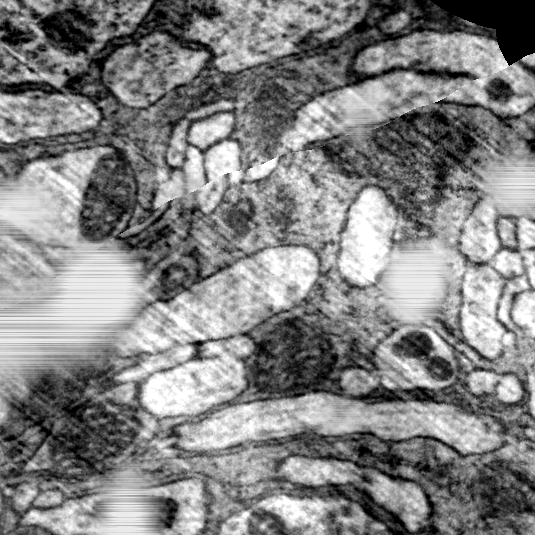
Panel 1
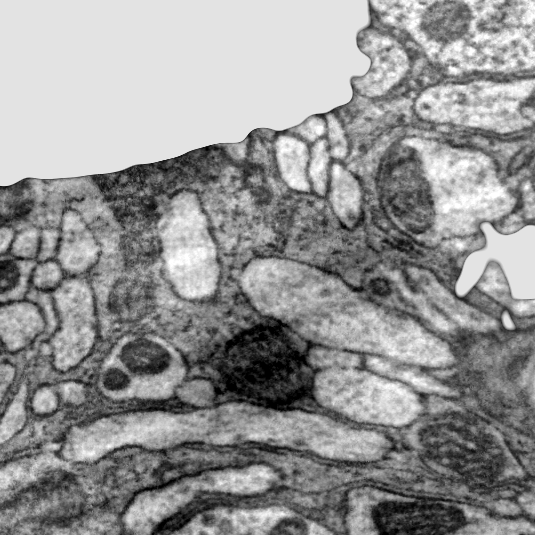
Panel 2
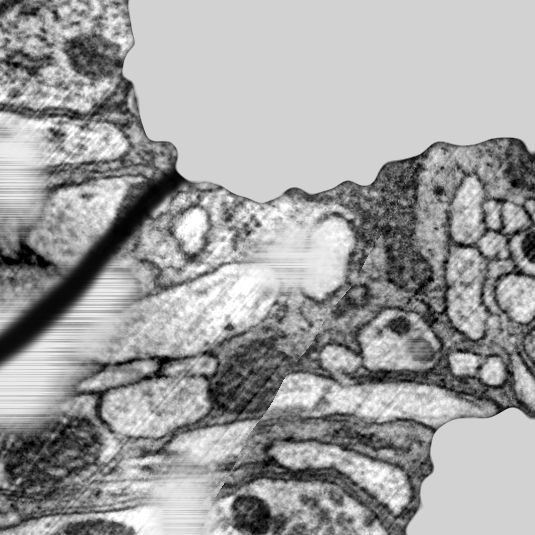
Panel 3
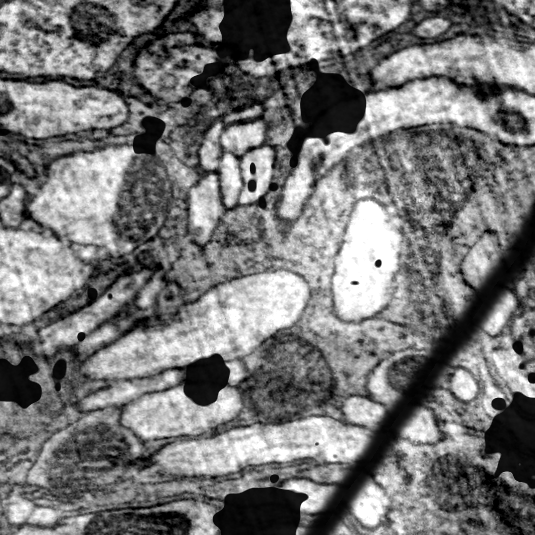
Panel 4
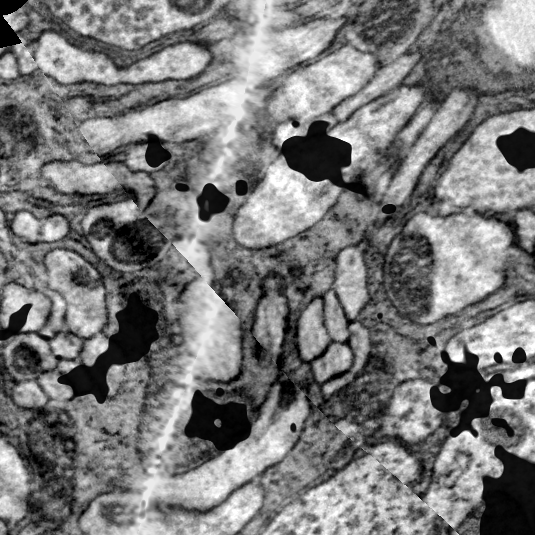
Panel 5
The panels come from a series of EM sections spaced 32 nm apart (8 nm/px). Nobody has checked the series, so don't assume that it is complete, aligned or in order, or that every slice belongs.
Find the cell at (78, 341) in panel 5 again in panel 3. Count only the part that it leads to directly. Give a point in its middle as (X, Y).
(495, 247)

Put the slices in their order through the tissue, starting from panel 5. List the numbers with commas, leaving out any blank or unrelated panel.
5, 4, 2, 1, 3

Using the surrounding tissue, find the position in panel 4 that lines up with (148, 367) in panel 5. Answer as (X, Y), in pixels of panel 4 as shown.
(441, 251)

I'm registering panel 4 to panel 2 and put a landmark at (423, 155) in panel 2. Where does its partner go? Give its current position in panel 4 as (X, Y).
(122, 162)

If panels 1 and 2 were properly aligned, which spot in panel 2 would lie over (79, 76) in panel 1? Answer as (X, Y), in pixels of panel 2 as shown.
(434, 66)

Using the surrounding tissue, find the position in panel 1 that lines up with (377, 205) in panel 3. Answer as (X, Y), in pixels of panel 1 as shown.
(415, 181)

